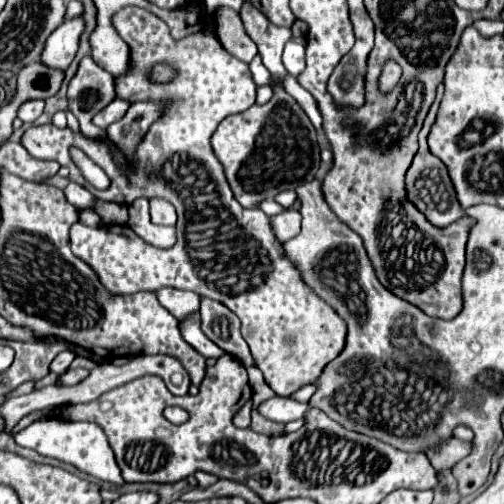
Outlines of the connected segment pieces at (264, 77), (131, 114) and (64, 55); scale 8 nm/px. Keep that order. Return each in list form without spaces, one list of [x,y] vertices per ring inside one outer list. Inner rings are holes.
[[[256,54],[256,56],[254,56],[254,60],[250,62],[250,72],[252,72],[254,82],[256,82],[258,86],[260,86],[260,84],[268,84],[268,82],[270,82],[270,74],[268,74],[266,66],[262,64],[260,54]]]
[[[136,102],[118,122],[106,128],[108,138],[122,150],[122,154],[130,164],[134,162],[134,152],[140,140],[144,138],[150,124],[158,118],[158,114],[160,106],[156,106],[154,102]]]
[[[82,14],[76,18],[64,20],[64,24],[58,26],[58,30],[50,34],[50,38],[46,40],[46,50],[42,52],[42,60],[52,68],[66,70],[78,52],[80,36],[84,28],[86,28],[86,22]]]

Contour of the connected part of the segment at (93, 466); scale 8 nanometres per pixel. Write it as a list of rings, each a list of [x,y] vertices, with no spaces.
[[[52,418],[52,420],[44,420],[44,422],[34,422],[30,426],[26,426],[24,430],[20,430],[14,436],[18,446],[24,448],[32,448],[42,456],[50,456],[56,458],[60,462],[68,462],[74,464],[78,470],[98,478],[98,480],[106,480],[110,484],[116,486],[124,486],[124,478],[120,476],[120,468],[114,460],[114,452],[106,440],[106,434],[102,432],[102,428],[98,424],[92,422],[66,422],[62,418]]]

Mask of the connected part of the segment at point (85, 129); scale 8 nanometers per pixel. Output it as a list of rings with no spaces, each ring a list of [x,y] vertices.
[[[84,56],[76,76],[68,84],[68,108],[80,120],[80,132],[90,140],[108,142],[106,132],[90,122],[90,118],[114,100],[114,76],[102,70],[92,56]]]

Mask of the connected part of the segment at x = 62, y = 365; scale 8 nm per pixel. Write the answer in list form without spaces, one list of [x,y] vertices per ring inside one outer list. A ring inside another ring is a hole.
[[[70,350],[60,352],[60,354],[52,360],[52,366],[50,366],[50,368],[52,368],[52,372],[54,372],[54,374],[58,374],[58,376],[60,376],[60,374],[64,374],[64,372],[68,370],[68,366],[70,366],[70,362],[72,362],[74,358],[76,358],[76,354],[74,354],[74,352],[70,352]]]

